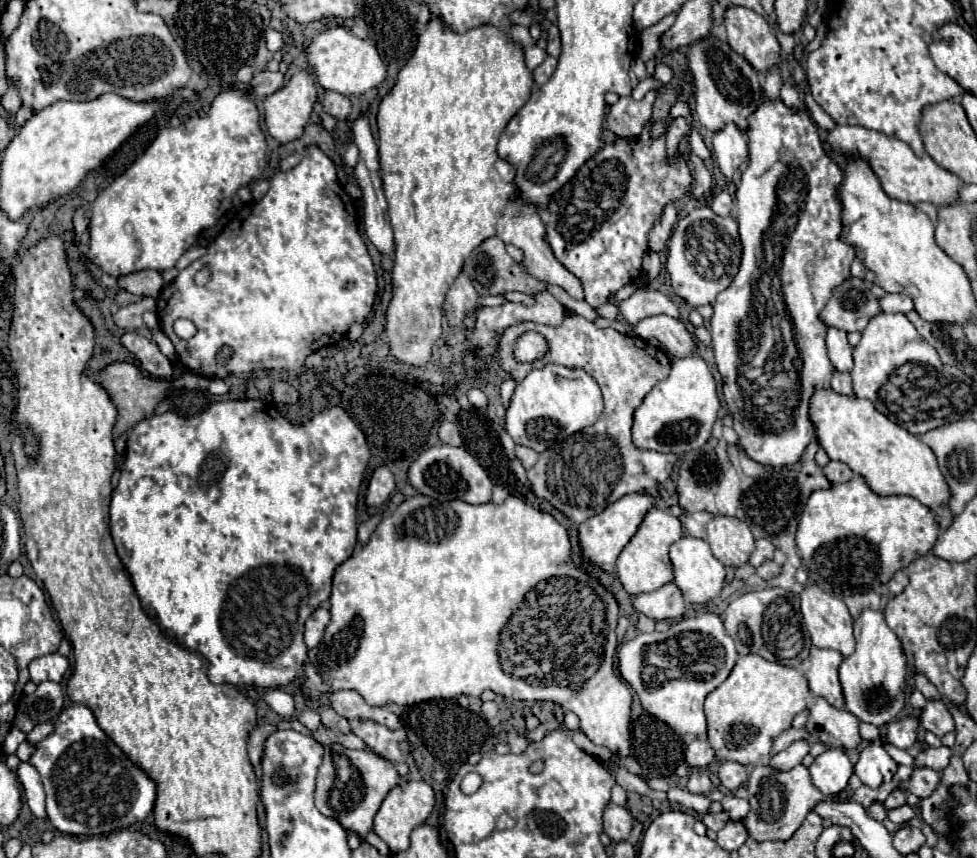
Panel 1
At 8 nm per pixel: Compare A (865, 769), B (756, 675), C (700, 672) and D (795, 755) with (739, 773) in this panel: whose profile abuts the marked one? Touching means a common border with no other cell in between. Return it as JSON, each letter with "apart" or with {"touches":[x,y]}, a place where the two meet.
{"A":"apart","B":{"touches":[736,762]},"C":"apart","D":"apart"}

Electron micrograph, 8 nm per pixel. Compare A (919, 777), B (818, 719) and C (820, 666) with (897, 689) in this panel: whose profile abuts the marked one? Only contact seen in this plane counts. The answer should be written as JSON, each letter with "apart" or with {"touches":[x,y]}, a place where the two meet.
{"A":"apart","B":{"touches":[852,714]},"C":{"touches":[840,683]}}

